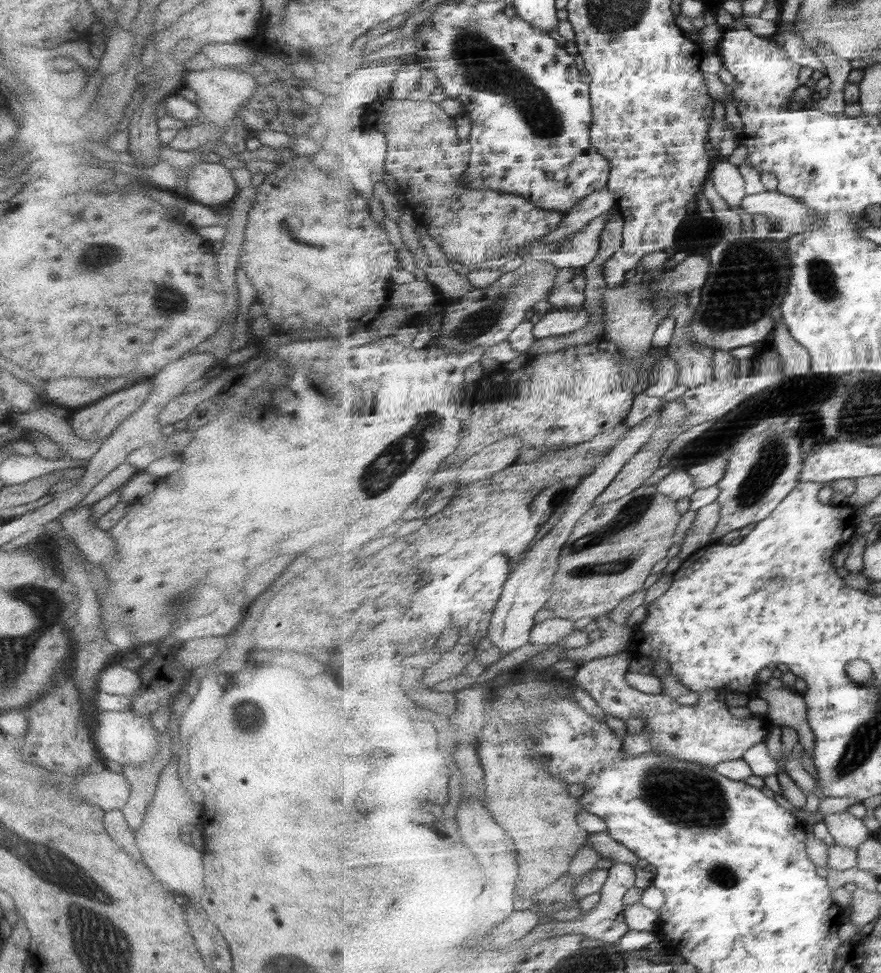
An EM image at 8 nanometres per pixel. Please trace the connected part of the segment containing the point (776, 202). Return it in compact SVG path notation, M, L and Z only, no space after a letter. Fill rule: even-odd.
M779 191L747 195L741 201L740 208L751 216L764 215L771 230L787 232L788 239L803 232L814 232L820 226L812 209Z

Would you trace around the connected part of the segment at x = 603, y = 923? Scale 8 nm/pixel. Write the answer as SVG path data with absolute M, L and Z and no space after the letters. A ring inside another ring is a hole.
M616 864L609 870L609 878L600 890L601 900L599 904L592 908L590 911L581 912L577 917L571 919L571 922L555 921L549 926L553 926L555 930L557 928L565 928L567 932L577 932L579 935L587 935L593 940L599 940L602 943L618 944L619 941L630 931L627 924L627 917L625 917L625 906L623 906L623 898L625 898L625 892L631 890L635 886L635 868L633 864Z

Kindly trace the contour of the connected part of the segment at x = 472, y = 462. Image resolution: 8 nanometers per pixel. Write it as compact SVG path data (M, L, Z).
M507 436L497 444L487 445L485 450L481 450L465 464L465 484L479 482L489 474L501 472L507 466L515 464L519 458L519 450L526 447L519 436Z

